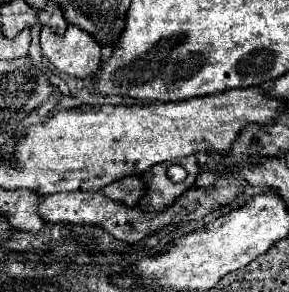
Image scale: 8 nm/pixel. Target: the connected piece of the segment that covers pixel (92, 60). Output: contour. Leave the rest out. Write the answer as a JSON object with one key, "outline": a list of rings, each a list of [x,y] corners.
{"outline":[[[69,25],[63,35],[43,27],[41,49],[55,69],[79,79],[93,75],[101,65],[101,45],[77,25]]]}

